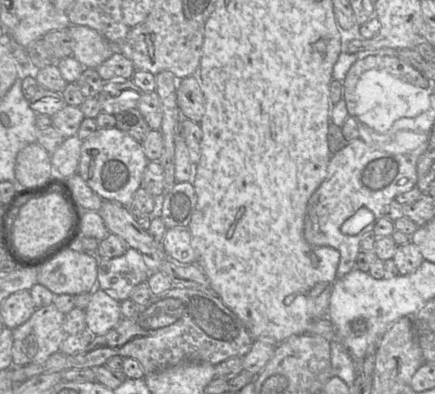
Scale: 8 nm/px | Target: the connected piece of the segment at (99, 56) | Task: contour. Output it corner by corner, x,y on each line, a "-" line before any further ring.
69,25
67,30
73,40
72,56
84,68
98,68
116,51
115,45
87,26

